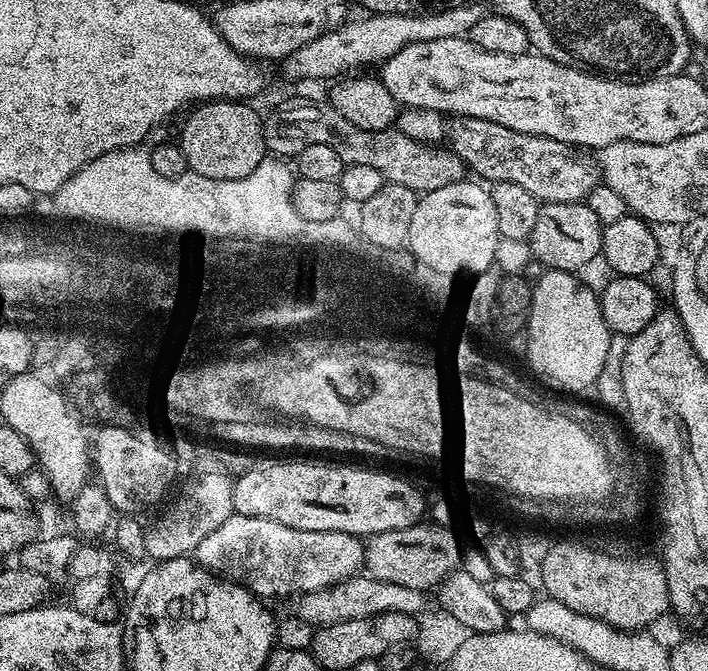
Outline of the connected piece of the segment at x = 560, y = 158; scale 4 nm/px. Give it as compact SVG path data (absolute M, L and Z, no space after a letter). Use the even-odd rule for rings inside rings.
M469 116L451 117L446 124L446 144L469 173L477 172L481 176L477 176L481 181L514 182L514 186L530 190L537 202L579 204L587 201L598 183L597 165L584 157L587 155L577 154L569 145L557 140L522 134L498 122Z

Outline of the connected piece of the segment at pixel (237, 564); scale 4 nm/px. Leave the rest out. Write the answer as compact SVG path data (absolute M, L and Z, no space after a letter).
M233 514L218 530L210 530L202 538L198 556L208 571L241 584L255 596L267 598L322 590L347 576L357 575L364 563L364 544L361 537L345 532L294 530L270 518Z

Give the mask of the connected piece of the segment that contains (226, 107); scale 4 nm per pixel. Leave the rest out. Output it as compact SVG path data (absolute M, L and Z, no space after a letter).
M210 100L191 109L193 112L185 118L178 137L180 149L191 171L215 180L240 179L250 174L264 160L264 122L261 113L256 113L250 105L239 100Z

